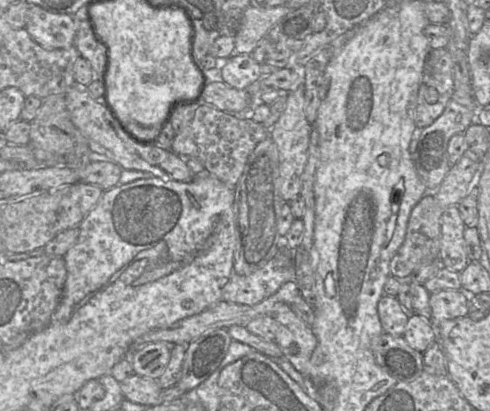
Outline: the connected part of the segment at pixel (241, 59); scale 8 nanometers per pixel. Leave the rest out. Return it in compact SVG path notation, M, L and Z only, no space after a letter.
M236 53L221 62L219 74L228 86L246 90L261 76L260 66L251 54Z

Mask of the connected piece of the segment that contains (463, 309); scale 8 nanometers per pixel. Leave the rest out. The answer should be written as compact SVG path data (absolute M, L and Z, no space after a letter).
M441 290L430 294L429 303L435 327L444 320L467 316L468 300L463 291Z

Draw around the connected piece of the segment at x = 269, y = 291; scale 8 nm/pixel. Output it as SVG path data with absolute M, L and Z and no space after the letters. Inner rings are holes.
M280 237L277 253L261 269L247 276L239 275L236 272L231 274L229 280L222 288L222 300L255 305L274 294L286 282L295 280L295 275L295 250L287 245L285 237Z

